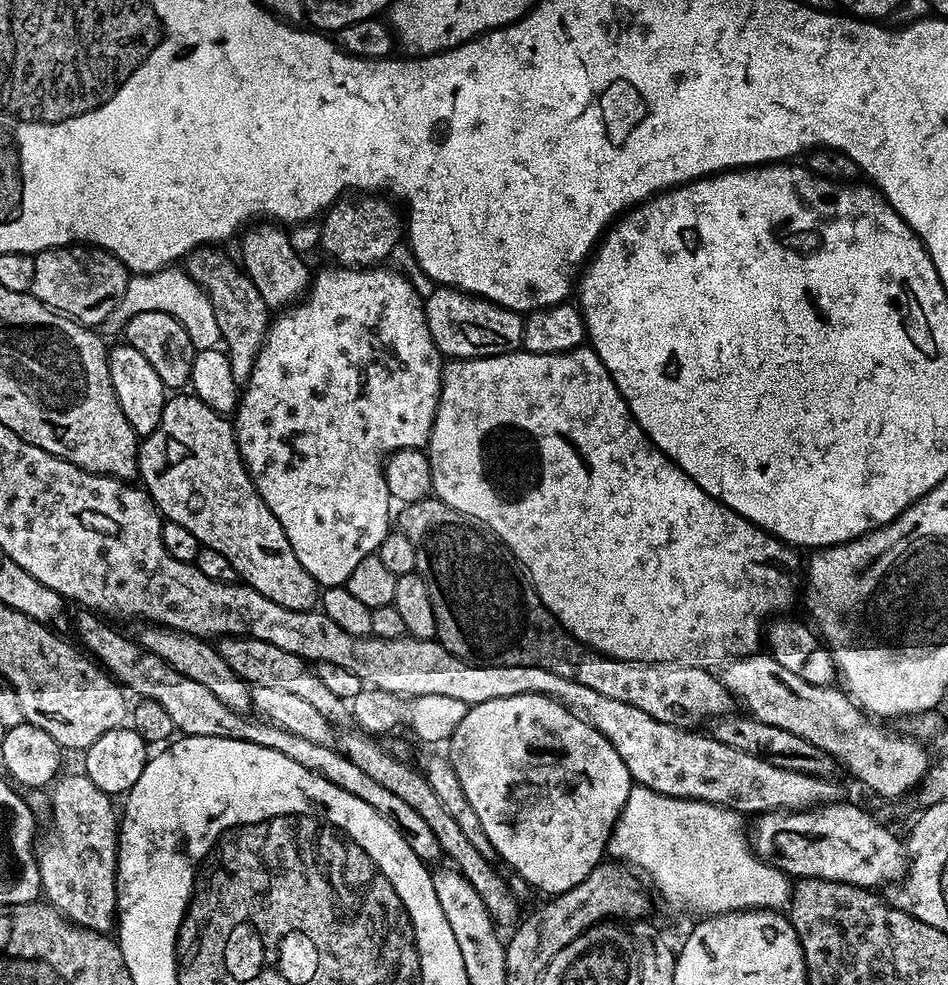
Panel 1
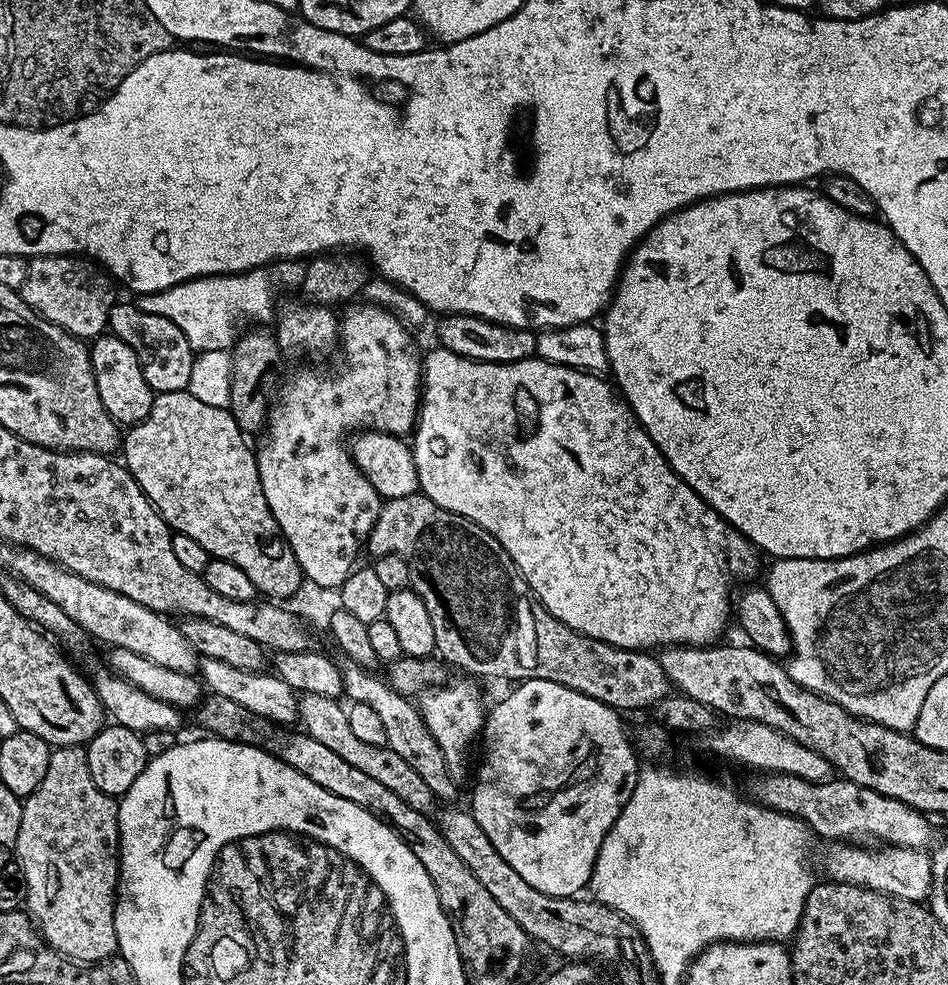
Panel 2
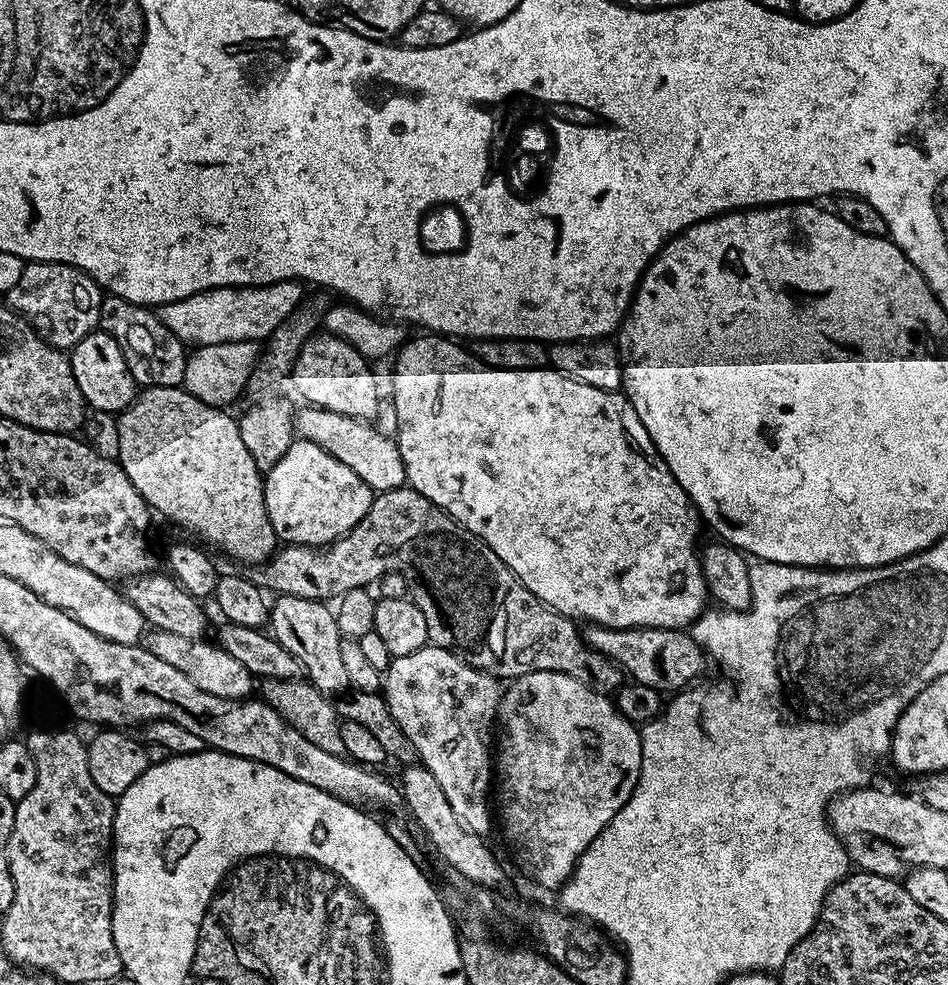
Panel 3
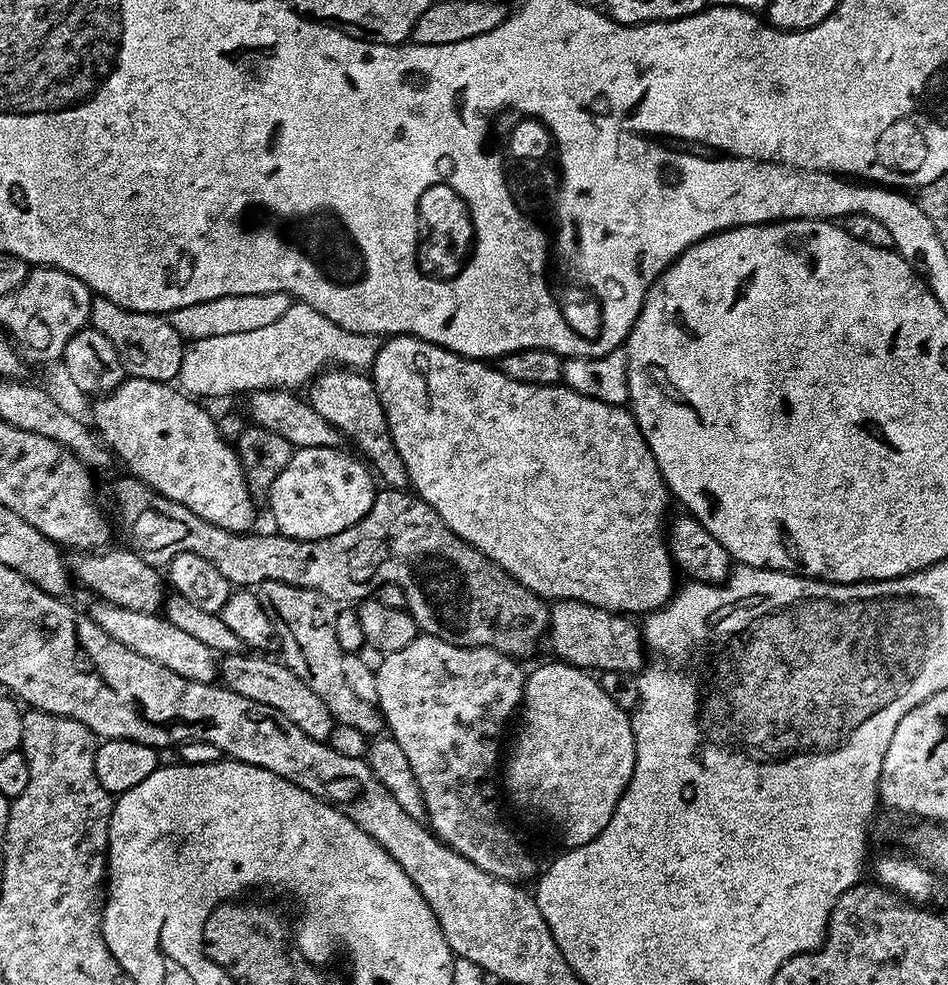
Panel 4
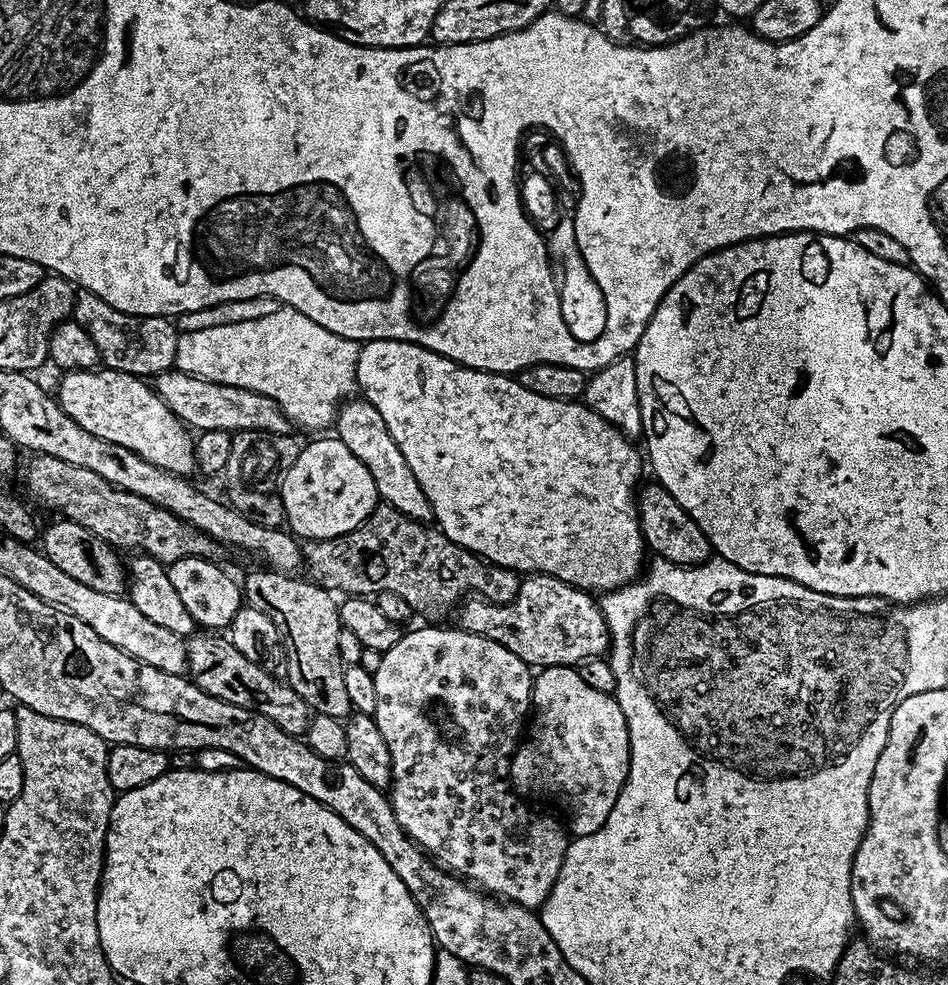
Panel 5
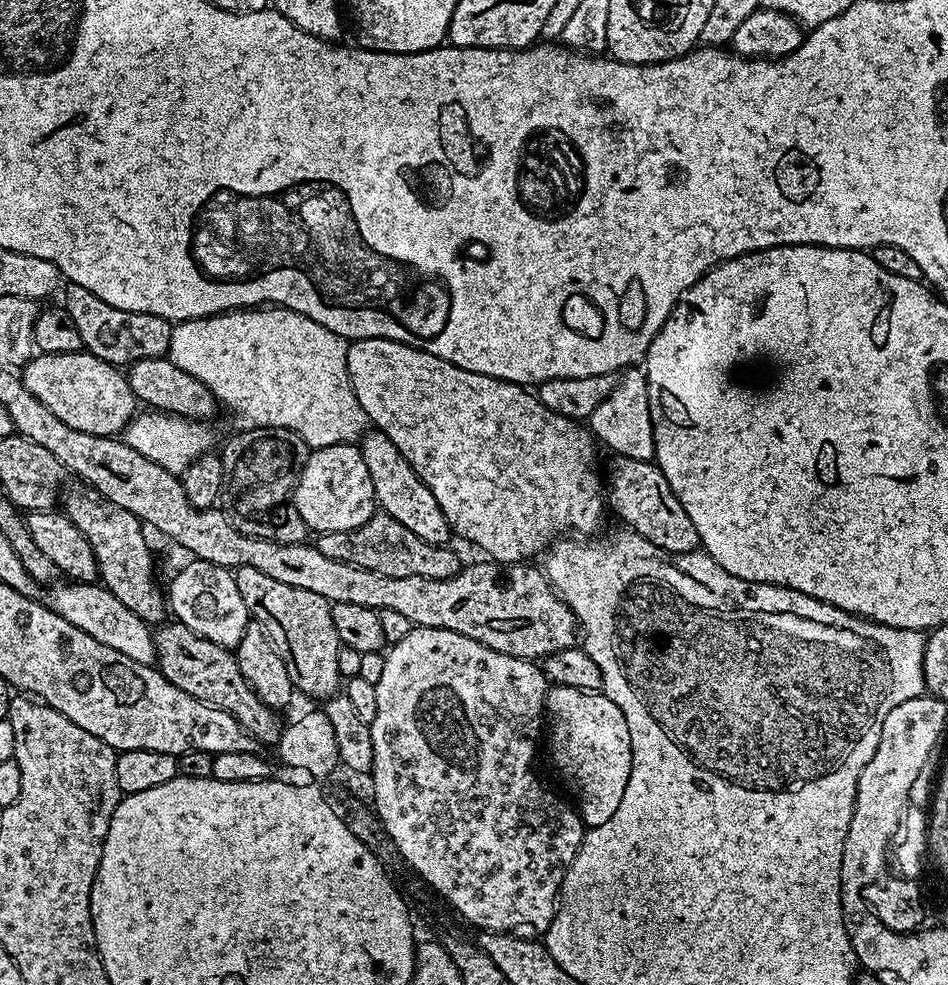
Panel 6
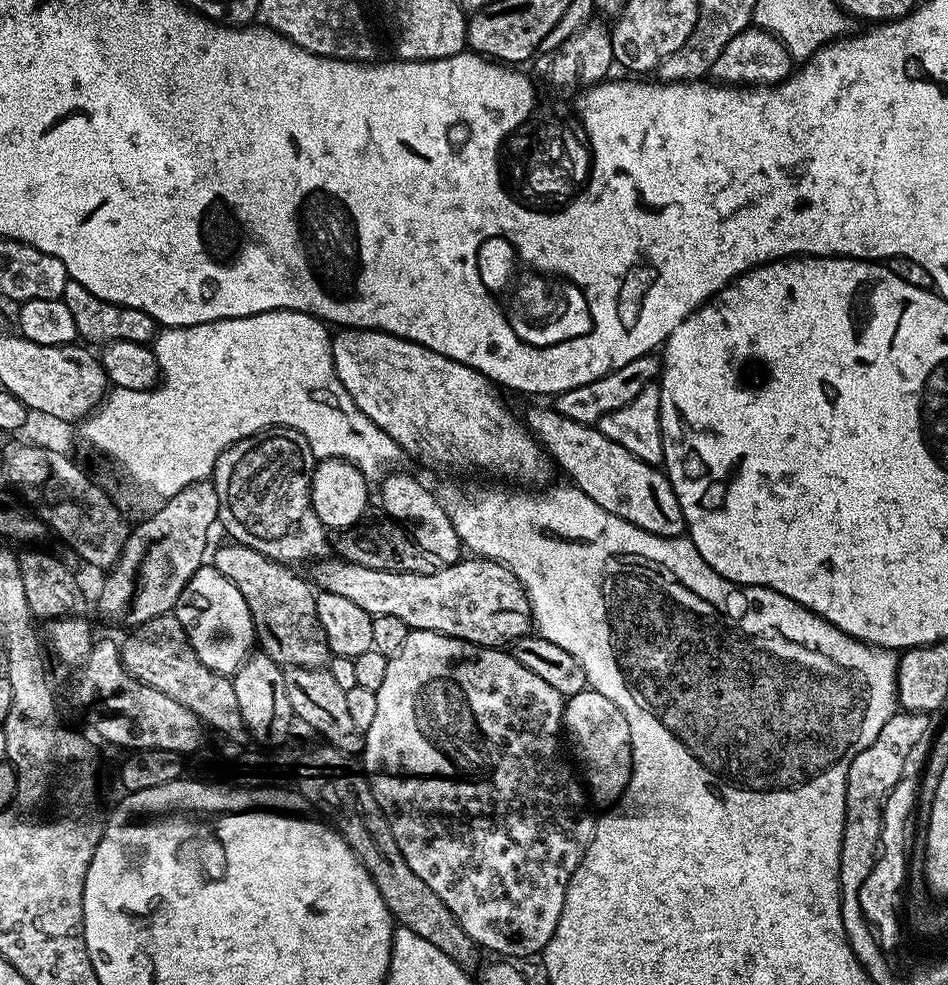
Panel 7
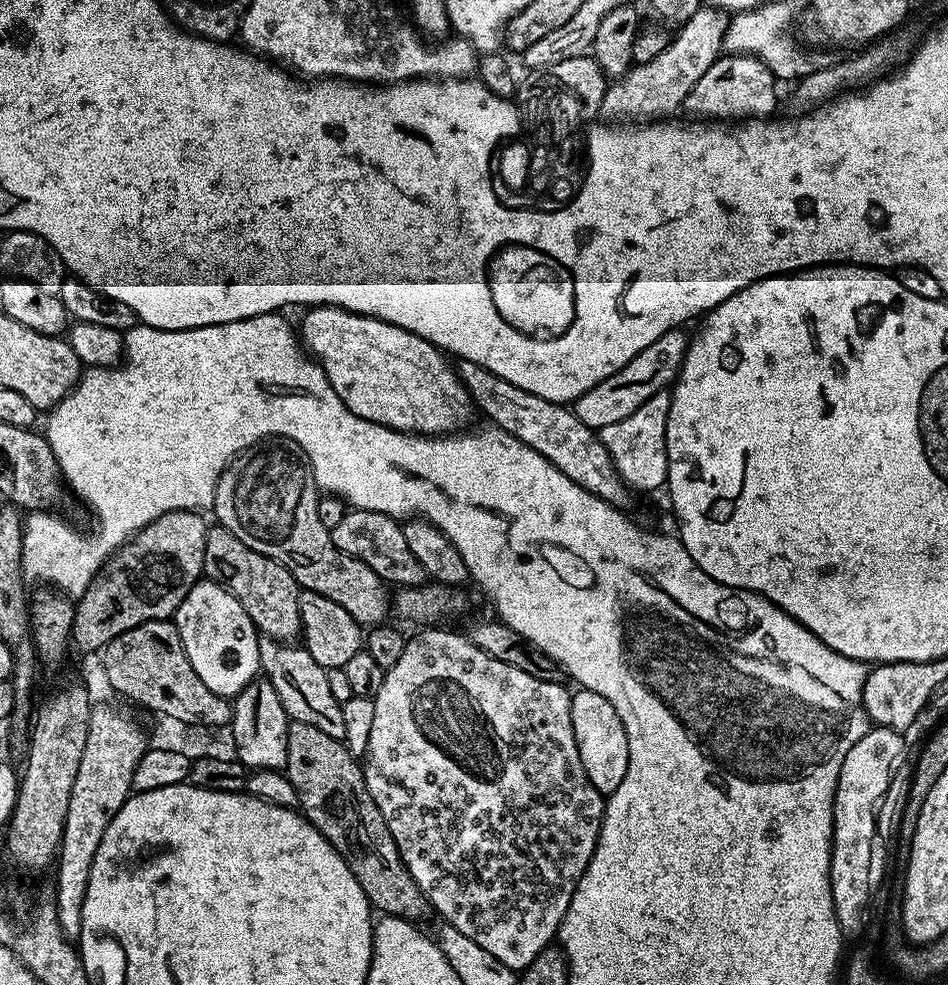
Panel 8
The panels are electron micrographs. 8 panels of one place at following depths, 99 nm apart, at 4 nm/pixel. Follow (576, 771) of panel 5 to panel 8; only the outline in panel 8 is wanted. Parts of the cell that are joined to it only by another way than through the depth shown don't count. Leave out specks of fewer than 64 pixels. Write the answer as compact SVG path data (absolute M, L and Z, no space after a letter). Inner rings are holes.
M576 690L571 693L571 697L570 718L582 766L590 782L600 791L600 795L607 798L614 790L618 790L623 780L626 780L628 735L622 726L622 718L618 718L618 710L614 710L614 706L610 706L610 702L602 698L602 694Z

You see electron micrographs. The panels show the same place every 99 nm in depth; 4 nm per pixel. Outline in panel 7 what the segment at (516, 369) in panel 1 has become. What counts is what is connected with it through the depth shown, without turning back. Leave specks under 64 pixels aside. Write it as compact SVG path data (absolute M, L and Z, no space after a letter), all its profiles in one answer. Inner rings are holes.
M340 328L337 333L337 336L335 333L331 337L331 341L332 368L336 372L338 382L342 382L342 386L348 389L348 396L354 398L358 410L362 410L362 414L366 414L366 418L370 418L374 422L374 426L378 426L386 434L390 434L390 438L394 438L394 442L405 457L417 456L422 463L429 464L432 468L481 468L484 472L488 472L492 468L492 472L496 476L532 476L535 472L543 470L546 453L540 447L540 441L524 427L521 417L517 413L515 416L514 413L508 412L503 398L499 396L501 393L498 391L497 385L493 384L491 380L487 380L478 370L474 370L462 362L454 362L421 344L404 340L400 336L389 336L386 332L376 332L372 328Z

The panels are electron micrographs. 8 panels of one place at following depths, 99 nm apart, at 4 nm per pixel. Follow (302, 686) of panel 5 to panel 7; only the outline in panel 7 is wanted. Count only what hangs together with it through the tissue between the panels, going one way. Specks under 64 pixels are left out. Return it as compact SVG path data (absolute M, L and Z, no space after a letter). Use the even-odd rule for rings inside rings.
M227 543L216 553L211 553L210 564L230 578L238 590L242 590L242 598L246 598L246 606L250 606L259 647L281 666L325 667L330 653L322 626L316 617L316 592L313 585L296 573L299 571L269 560L266 554L258 554L258 550L250 550L245 544Z

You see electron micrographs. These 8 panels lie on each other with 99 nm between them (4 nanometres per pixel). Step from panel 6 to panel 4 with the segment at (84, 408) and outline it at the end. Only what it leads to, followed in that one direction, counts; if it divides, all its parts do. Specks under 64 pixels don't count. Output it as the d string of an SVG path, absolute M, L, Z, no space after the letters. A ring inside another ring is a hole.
M137 376L126 378L112 392L101 395L100 400L92 408L92 420L95 431L98 433L99 439L125 464L127 471L136 479L141 480L143 484L149 484L158 494L162 494L166 498L170 498L174 502L178 502L182 506L186 506L186 510L194 510L194 514L198 514L198 518L206 518L206 522L214 522L214 526L218 526L222 530L230 530L231 532L247 532L253 531L252 523L256 520L256 504L257 501L252 495L252 491L248 488L248 483L244 477L244 471L240 465L240 457L236 454L236 449L229 441L224 440L220 436L218 420L215 420L206 409L203 403L197 402L191 395L185 394L179 387L173 386L168 382L158 380L147 380L146 378L138 378Z

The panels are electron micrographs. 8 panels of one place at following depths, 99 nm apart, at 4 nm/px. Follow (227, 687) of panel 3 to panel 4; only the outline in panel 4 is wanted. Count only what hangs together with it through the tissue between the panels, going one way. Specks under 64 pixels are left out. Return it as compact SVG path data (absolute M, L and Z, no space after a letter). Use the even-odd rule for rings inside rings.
M97 599L95 603L90 609L92 621L102 626L110 638L134 650L134 654L142 654L142 658L150 658L150 662L158 662L158 666L166 666L166 670L174 670L174 674L182 674L182 678L190 678L194 682L210 684L217 679L217 653L212 652L210 646L203 642L197 642L191 634L178 630L178 626L164 619L163 615L116 608L102 599Z

